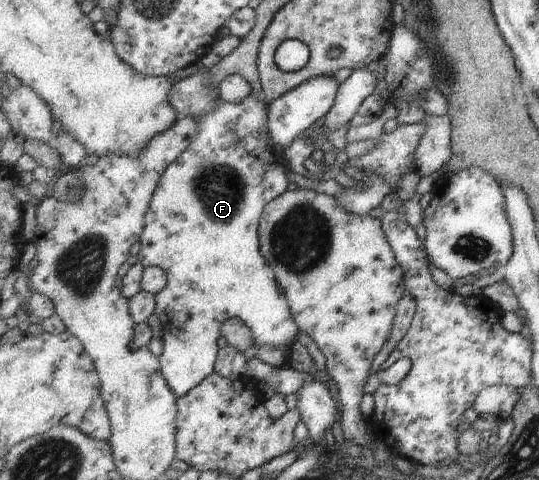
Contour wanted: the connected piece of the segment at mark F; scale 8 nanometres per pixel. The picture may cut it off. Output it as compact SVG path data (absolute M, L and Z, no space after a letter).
M253 94L240 104L234 104L220 98L218 108L213 113L208 113L203 117L197 118L196 120L199 122L199 135L192 141L191 147L186 152L183 152L163 172L159 187L156 188L151 202L151 208L147 214L147 223L144 227L142 239L140 239L140 250L136 256L138 262L142 263L145 267L161 266L167 272L166 288L155 296L157 300L155 314L164 332L162 336L164 347L159 359L167 383L178 399L185 397L191 390L200 386L208 376L214 373L214 364L216 364L219 358L220 350L218 348L218 340L220 340L220 335L222 335L222 325L228 319L242 319L253 330L255 342L258 346L271 344L287 351L290 350L292 343L296 341L296 336L298 336L301 329L293 316L287 296L279 287L275 270L268 264L267 258L262 252L259 239L259 224L264 209L268 203L271 203L275 198L283 195L288 190L288 182L291 180L286 161L282 158L282 154L278 154L268 144L268 138L270 137L268 126L269 106L270 104L258 100Z

